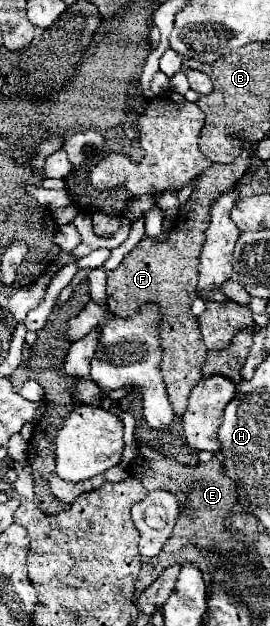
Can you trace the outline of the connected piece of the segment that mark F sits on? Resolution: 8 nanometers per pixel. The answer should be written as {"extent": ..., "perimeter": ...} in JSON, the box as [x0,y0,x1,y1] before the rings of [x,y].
{"extent":[107,150,251,414],"perimeter":[[[243,150],[239,158],[231,164],[213,164],[197,178],[197,190],[183,204],[175,230],[171,232],[167,242],[141,240],[135,250],[131,250],[119,268],[107,272],[107,304],[115,316],[127,318],[127,314],[135,312],[145,302],[159,302],[163,310],[163,320],[159,324],[161,330],[161,346],[163,346],[163,362],[161,374],[165,380],[165,388],[169,400],[173,404],[175,414],[183,414],[187,408],[187,396],[191,388],[201,380],[201,364],[205,360],[207,348],[201,338],[199,322],[191,312],[191,302],[197,298],[197,266],[201,246],[205,242],[205,230],[209,226],[209,210],[211,202],[225,190],[231,190],[251,166],[251,150]]]}

